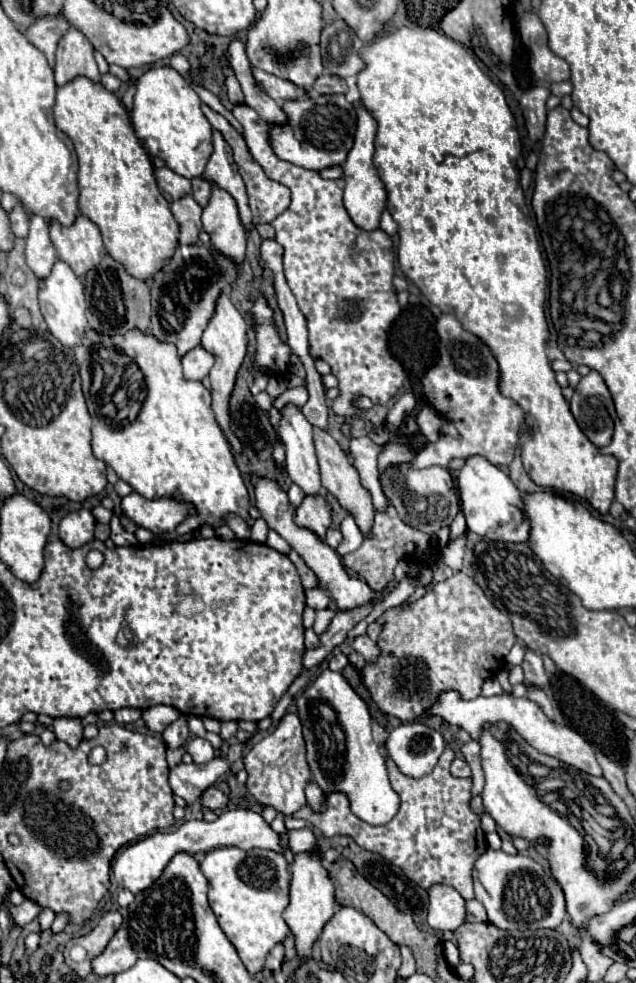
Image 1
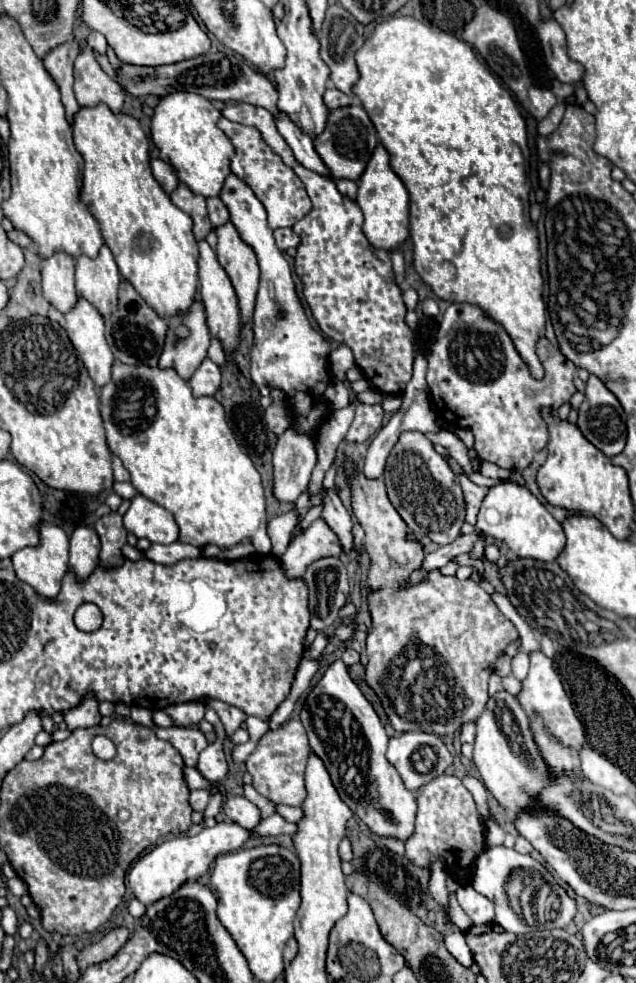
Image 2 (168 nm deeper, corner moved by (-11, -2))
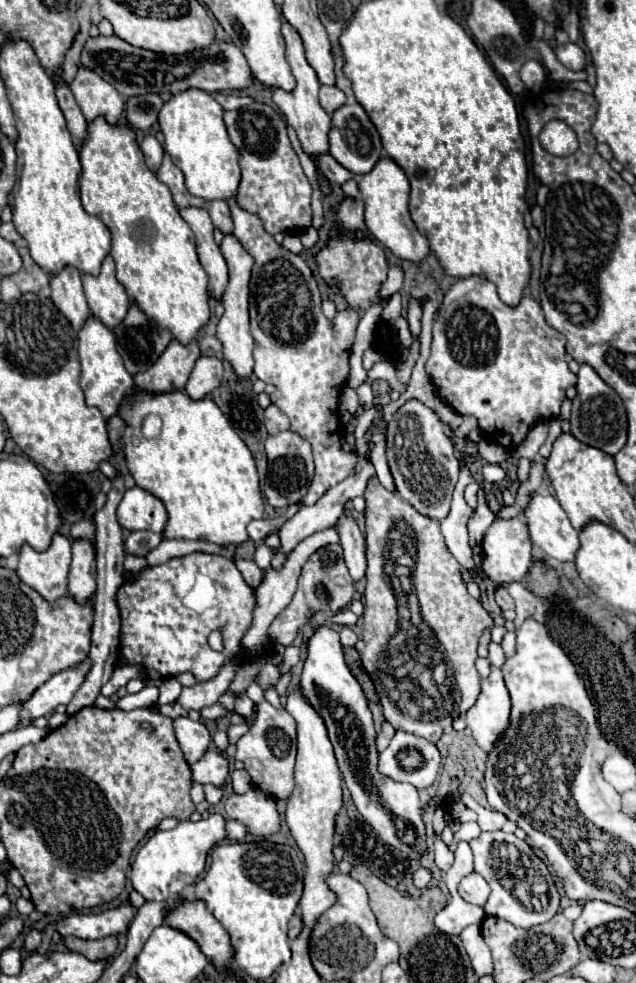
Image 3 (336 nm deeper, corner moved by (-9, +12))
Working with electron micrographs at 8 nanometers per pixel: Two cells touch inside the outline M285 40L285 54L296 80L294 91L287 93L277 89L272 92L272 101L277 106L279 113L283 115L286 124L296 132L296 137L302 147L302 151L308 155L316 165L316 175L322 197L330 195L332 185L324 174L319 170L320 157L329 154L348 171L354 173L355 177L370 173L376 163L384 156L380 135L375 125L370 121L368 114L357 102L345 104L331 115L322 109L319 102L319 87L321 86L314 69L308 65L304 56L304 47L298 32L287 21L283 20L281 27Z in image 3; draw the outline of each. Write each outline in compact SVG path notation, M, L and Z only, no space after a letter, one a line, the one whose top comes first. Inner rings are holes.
M283 20L281 27L282 35L285 40L285 54L292 70L292 75L296 80L296 87L294 91L287 93L284 90L277 89L272 92L272 101L277 106L279 113L283 115L283 119L286 120L286 124L296 132L296 137L302 147L302 151L308 155L311 161L316 165L316 175L318 177L318 185L320 185L320 193L322 197L330 195L332 191L332 185L328 182L328 179L324 177L324 174L319 170L320 157L329 154L329 131L332 129L331 115L328 115L324 109L322 109L319 102L319 87L321 86L318 76L314 69L308 65L306 56L304 56L304 47L302 46L302 40L298 36L298 32L294 31L294 28L287 21Z
M357 102L345 104L331 116L332 129L329 131L329 155L342 167L354 173L355 177L370 173L384 156L380 135L368 114Z

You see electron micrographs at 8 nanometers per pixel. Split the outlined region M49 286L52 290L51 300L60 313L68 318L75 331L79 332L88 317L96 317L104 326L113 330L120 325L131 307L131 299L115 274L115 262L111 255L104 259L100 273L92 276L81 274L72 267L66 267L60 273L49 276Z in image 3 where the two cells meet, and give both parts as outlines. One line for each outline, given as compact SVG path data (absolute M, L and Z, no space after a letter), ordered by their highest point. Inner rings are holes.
M111 255L104 259L98 275L81 274L81 278L91 316L110 330L120 325L132 302L116 279L115 262Z
M66 267L60 273L49 276L49 286L52 290L51 300L56 308L68 318L75 331L81 331L84 322L91 317L81 273Z

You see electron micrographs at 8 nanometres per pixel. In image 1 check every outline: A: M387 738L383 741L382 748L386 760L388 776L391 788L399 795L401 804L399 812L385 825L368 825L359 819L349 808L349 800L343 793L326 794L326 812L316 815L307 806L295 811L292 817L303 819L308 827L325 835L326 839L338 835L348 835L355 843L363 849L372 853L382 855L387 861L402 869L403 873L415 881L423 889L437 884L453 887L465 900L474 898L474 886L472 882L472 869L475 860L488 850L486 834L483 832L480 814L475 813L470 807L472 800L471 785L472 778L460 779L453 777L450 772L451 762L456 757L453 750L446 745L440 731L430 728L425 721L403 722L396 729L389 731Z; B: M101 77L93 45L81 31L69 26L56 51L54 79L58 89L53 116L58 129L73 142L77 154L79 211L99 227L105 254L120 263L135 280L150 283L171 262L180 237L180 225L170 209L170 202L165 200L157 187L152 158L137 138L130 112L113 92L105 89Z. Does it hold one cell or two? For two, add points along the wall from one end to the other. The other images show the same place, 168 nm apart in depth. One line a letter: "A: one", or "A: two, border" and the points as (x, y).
A: two, border (447, 746), (440, 754), (433, 768), (420, 777), (404, 775), (387, 759)
B: two, border (100, 84), (86, 76), (76, 76), (57, 87)

